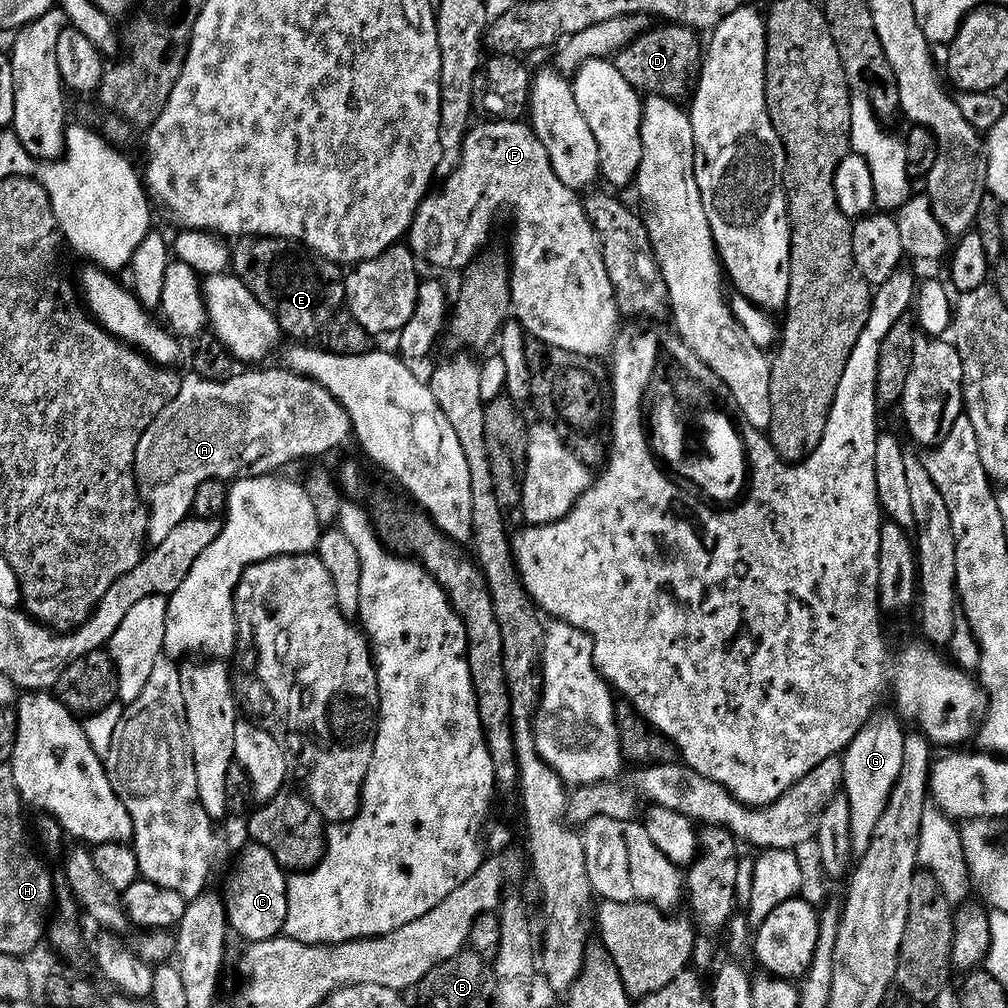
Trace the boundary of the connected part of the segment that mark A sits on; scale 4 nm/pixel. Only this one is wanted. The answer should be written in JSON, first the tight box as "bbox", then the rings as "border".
{"bbox":[136,367,353,545],"border":[[[287,367],[268,368],[265,372],[256,372],[260,370],[248,370],[252,372],[244,372],[233,374],[226,380],[202,380],[195,374],[188,374],[181,379],[180,389],[178,390],[178,398],[174,398],[162,410],[162,414],[158,414],[158,418],[154,418],[154,422],[142,434],[142,438],[138,442],[138,450],[136,451],[136,483],[138,491],[150,513],[148,517],[148,540],[153,545],[166,542],[166,538],[170,535],[170,530],[174,530],[174,526],[178,526],[183,520],[189,519],[192,511],[192,503],[194,502],[194,493],[198,491],[198,486],[202,486],[202,482],[207,480],[222,480],[225,482],[235,481],[237,478],[243,477],[245,474],[250,476],[262,476],[265,474],[275,473],[277,470],[284,470],[287,464],[292,464],[295,460],[304,460],[307,456],[316,456],[312,458],[324,458],[327,452],[335,450],[339,444],[344,444],[353,435],[352,420],[346,414],[346,410],[334,398],[334,394],[330,394],[330,390],[326,390],[317,380],[312,380],[308,376],[299,376],[297,372],[288,371]]]}

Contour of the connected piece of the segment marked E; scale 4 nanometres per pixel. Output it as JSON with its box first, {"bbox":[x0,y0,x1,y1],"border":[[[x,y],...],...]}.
{"bbox":[231,236,345,342],"border":[[[246,236],[235,241],[234,247],[231,249],[231,271],[240,280],[244,280],[245,286],[253,294],[254,298],[258,300],[266,308],[266,310],[273,313],[276,316],[277,322],[280,324],[280,331],[285,337],[293,336],[293,341],[296,342],[312,342],[319,337],[320,332],[326,326],[326,322],[330,322],[330,318],[335,316],[337,312],[341,311],[345,307],[345,292],[344,282],[345,273],[342,271],[341,265],[333,264],[332,261],[324,259],[323,256],[317,256],[315,252],[306,250],[303,244],[295,243],[291,240],[282,240],[279,236],[261,236],[259,238],[255,236]]]}

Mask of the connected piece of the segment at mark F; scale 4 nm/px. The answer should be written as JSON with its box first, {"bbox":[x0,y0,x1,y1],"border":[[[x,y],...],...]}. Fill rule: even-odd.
{"bbox":[406,118,622,358],"border":[[[496,118],[467,133],[460,165],[441,183],[444,185],[440,189],[437,187],[425,196],[408,229],[406,244],[424,264],[463,270],[489,247],[488,239],[492,236],[496,215],[505,204],[516,219],[516,237],[512,240],[513,252],[510,252],[515,319],[533,341],[561,348],[576,358],[607,357],[622,327],[622,305],[616,299],[616,291],[606,270],[600,237],[586,214],[581,197],[576,197],[579,195],[554,174],[546,146],[542,146],[527,123],[515,124],[514,121],[512,118]]]}

